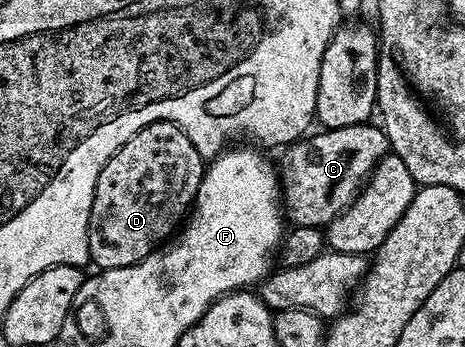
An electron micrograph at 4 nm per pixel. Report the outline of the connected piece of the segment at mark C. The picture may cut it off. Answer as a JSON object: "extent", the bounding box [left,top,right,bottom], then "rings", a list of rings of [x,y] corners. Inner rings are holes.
{"extent":[279,124,390,229],"rings":[[[373,124],[325,129],[317,131],[321,133],[315,134],[314,132],[308,139],[294,141],[293,144],[284,146],[282,153],[285,154],[281,157],[281,165],[279,161],[279,184],[284,216],[294,226],[302,225],[316,229],[328,227],[361,194],[361,190],[365,188],[369,178],[373,175],[373,168],[390,152],[388,135],[384,128],[380,124]]]}

